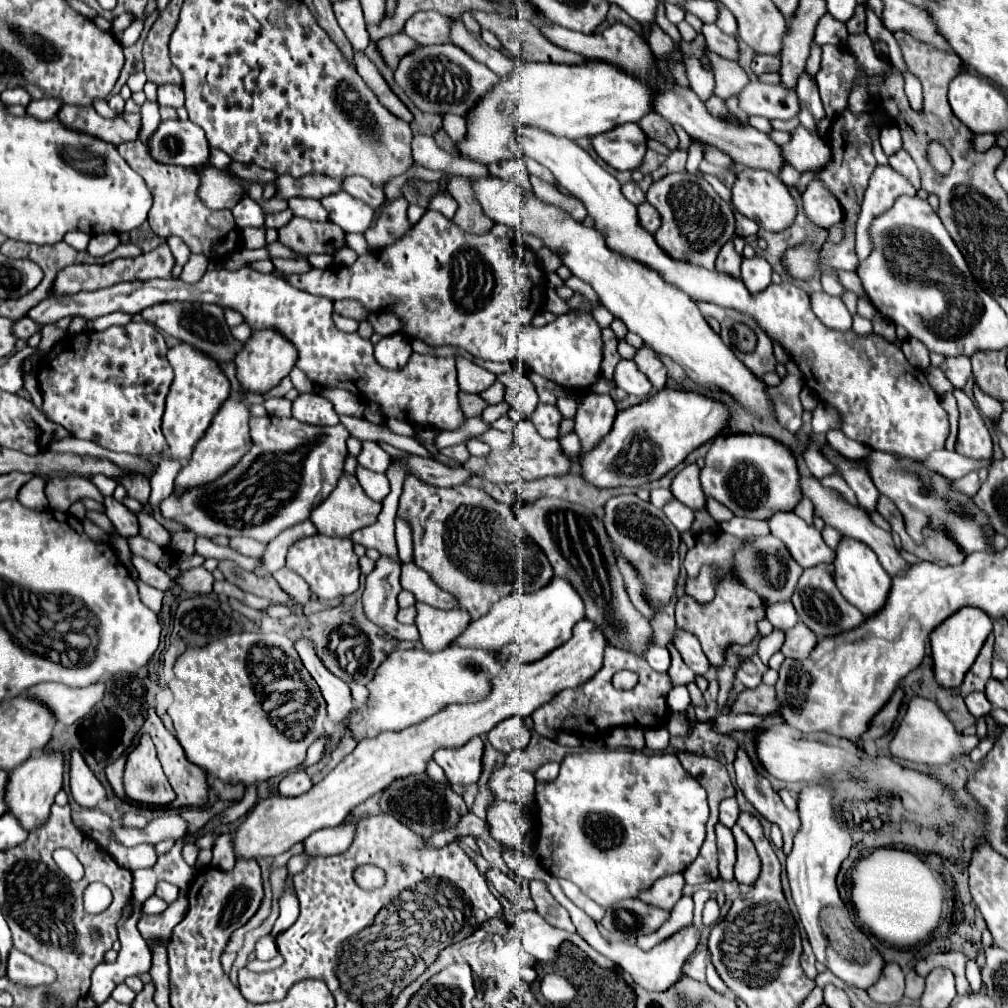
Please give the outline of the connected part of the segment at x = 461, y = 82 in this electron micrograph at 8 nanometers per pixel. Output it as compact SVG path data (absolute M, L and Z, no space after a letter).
M442 44L442 46L420 46L418 50L408 52L394 70L394 80L414 102L414 106L420 108L422 112L430 114L454 112L466 118L470 108L474 108L474 102L478 104L478 100L486 96L486 92L490 92L490 88L494 88L494 84L498 84L500 78L490 68L476 62L456 44Z

